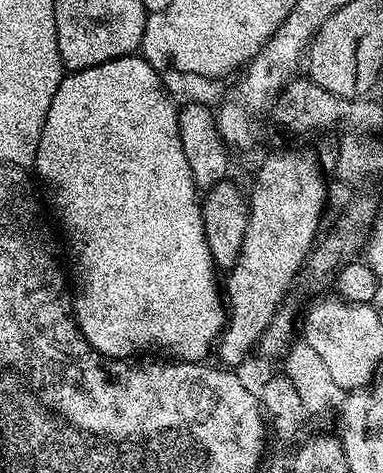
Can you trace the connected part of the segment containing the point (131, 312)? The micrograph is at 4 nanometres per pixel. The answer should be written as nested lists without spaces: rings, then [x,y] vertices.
[[[130,56],[130,57],[124,57],[124,58],[117,58],[117,59],[111,59],[111,60],[107,60],[107,62],[106,62],[106,63],[101,63],[101,64],[95,64],[95,66],[94,66],[94,67],[87,67],[87,68],[83,68],[83,69],[82,69],[82,70],[74,70],[74,71],[72,71],[72,72],[69,72],[69,73],[66,73],[66,75],[65,75],[65,77],[64,77],[64,78],[62,78],[62,79],[61,79],[61,83],[60,83],[60,84],[59,84],[59,88],[55,88],[55,96],[54,96],[54,98],[52,98],[52,100],[51,100],[51,108],[47,108],[47,120],[43,120],[43,136],[39,136],[39,148],[38,148],[38,149],[37,149],[37,161],[36,161],[36,163],[35,163],[35,171],[36,171],[36,170],[37,170],[37,174],[38,174],[38,175],[37,175],[37,174],[36,174],[36,177],[37,177],[37,178],[38,178],[38,179],[39,179],[39,182],[40,182],[40,178],[39,178],[39,177],[41,177],[41,182],[42,182],[42,184],[43,184],[43,185],[45,185],[45,186],[46,186],[46,188],[47,188],[47,189],[49,189],[49,202],[50,202],[50,204],[51,204],[51,205],[53,205],[53,210],[54,210],[54,212],[55,212],[55,213],[57,213],[57,222],[58,222],[58,224],[59,224],[59,225],[61,225],[61,226],[62,226],[62,228],[63,228],[63,229],[65,229],[65,238],[66,238],[66,240],[67,240],[67,241],[69,241],[69,250],[70,250],[70,252],[71,252],[71,253],[73,253],[73,274],[72,274],[72,270],[71,270],[71,282],[72,282],[72,285],[73,285],[73,286],[74,286],[74,287],[75,287],[75,297],[74,297],[74,299],[73,299],[73,317],[74,317],[74,318],[76,318],[76,319],[77,319],[77,326],[78,326],[78,328],[79,328],[79,329],[81,329],[81,331],[82,331],[82,332],[83,332],[83,336],[84,336],[84,337],[85,337],[85,339],[86,339],[86,340],[87,340],[87,344],[91,344],[91,348],[95,348],[95,349],[96,349],[96,350],[98,350],[98,351],[99,351],[99,353],[101,353],[101,354],[102,354],[102,355],[103,355],[103,356],[104,356],[104,358],[127,358],[127,359],[132,359],[132,358],[133,358],[133,357],[134,357],[134,356],[137,356],[137,355],[140,355],[140,354],[137,354],[137,353],[139,353],[139,352],[140,352],[140,350],[166,350],[166,352],[167,352],[167,353],[169,353],[169,354],[166,354],[166,355],[168,355],[168,357],[169,357],[169,358],[170,358],[170,359],[173,359],[173,360],[180,360],[180,361],[182,361],[182,362],[199,362],[199,361],[202,361],[202,360],[205,360],[205,359],[208,359],[208,357],[207,357],[207,356],[208,356],[208,354],[211,354],[211,351],[212,351],[212,350],[213,350],[213,349],[214,349],[214,346],[215,346],[215,343],[216,343],[216,342],[217,342],[217,341],[218,341],[218,339],[220,339],[220,336],[221,336],[221,331],[222,331],[222,330],[224,330],[224,329],[225,329],[225,323],[226,323],[226,321],[227,321],[227,306],[226,306],[226,303],[225,303],[225,302],[224,302],[224,301],[223,301],[223,290],[222,290],[222,287],[221,287],[221,286],[220,286],[220,285],[219,285],[219,278],[218,278],[218,282],[217,282],[217,277],[219,277],[219,271],[218,271],[218,269],[217,269],[217,267],[216,267],[216,266],[214,266],[214,264],[213,264],[213,257],[212,257],[212,256],[211,256],[211,252],[210,252],[210,251],[209,251],[209,249],[208,249],[208,248],[207,248],[207,244],[206,244],[206,243],[205,243],[205,233],[204,233],[204,232],[203,232],[203,216],[202,216],[202,215],[201,215],[201,198],[200,198],[200,197],[199,197],[199,189],[198,189],[198,186],[197,186],[197,185],[196,185],[196,183],[194,183],[194,182],[193,182],[193,178],[192,178],[192,174],[191,174],[191,167],[190,167],[190,165],[189,165],[189,164],[188,164],[188,162],[187,162],[187,157],[186,157],[186,153],[185,153],[185,152],[183,152],[183,142],[182,142],[182,140],[181,140],[181,139],[180,139],[180,132],[179,132],[179,120],[178,120],[178,119],[177,119],[177,115],[178,115],[178,111],[179,111],[179,106],[178,106],[178,105],[177,105],[177,104],[176,104],[176,103],[174,103],[174,102],[173,102],[173,101],[172,101],[172,99],[170,99],[170,98],[169,98],[169,94],[168,94],[168,93],[167,93],[167,92],[166,92],[166,90],[165,90],[165,88],[164,88],[164,85],[163,85],[163,84],[162,84],[162,83],[161,83],[161,75],[160,75],[160,73],[159,73],[159,71],[158,71],[158,70],[156,70],[156,68],[155,68],[155,67],[153,67],[153,66],[152,66],[152,64],[151,64],[151,63],[149,63],[149,62],[146,62],[146,61],[145,61],[145,60],[144,60],[144,59],[143,59],[143,57],[141,57],[141,56]]]

